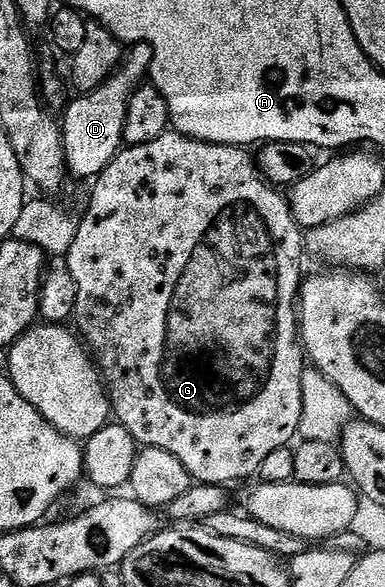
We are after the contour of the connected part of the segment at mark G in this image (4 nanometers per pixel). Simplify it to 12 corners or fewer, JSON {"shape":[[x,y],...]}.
{"shape":[[239,145],[95,178],[113,418],[228,487],[297,440],[306,233]]}

